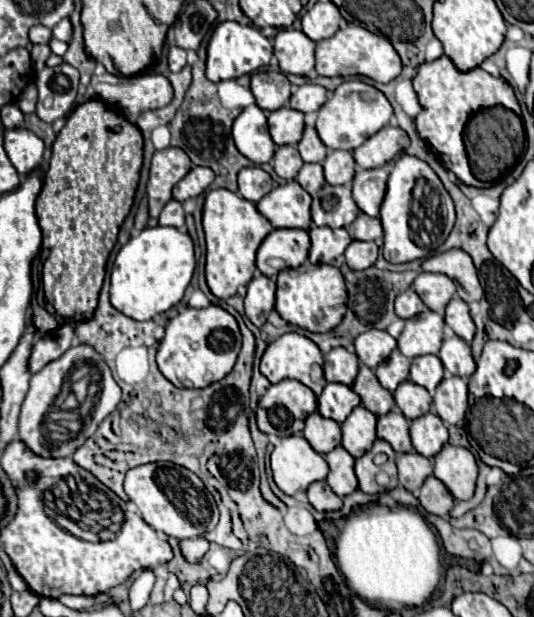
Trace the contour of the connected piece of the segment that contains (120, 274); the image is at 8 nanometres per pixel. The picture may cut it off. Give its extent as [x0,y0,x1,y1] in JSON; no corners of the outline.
[110,226,194,320]

